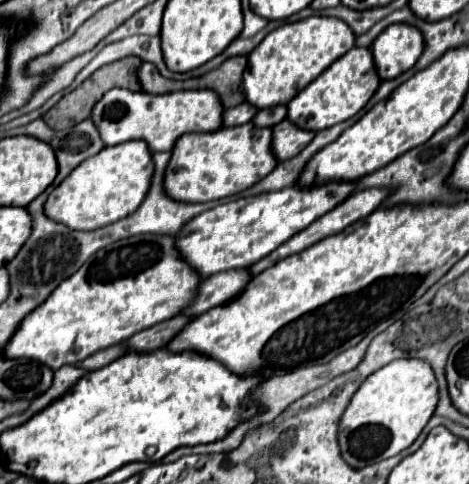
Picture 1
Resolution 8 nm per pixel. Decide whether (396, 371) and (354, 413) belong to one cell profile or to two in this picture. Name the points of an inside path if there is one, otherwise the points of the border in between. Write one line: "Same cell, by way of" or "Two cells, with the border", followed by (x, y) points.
Same cell, by way of (358, 414)

